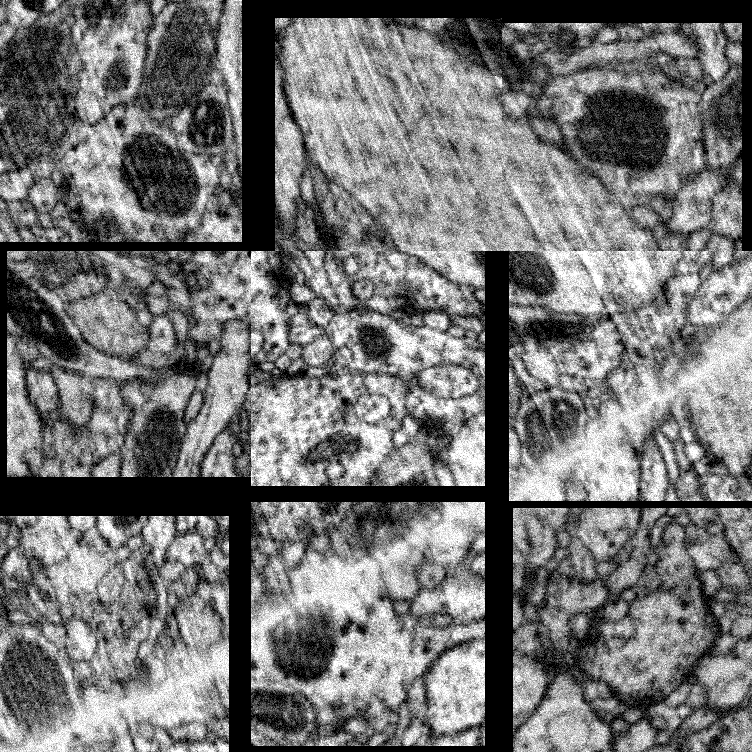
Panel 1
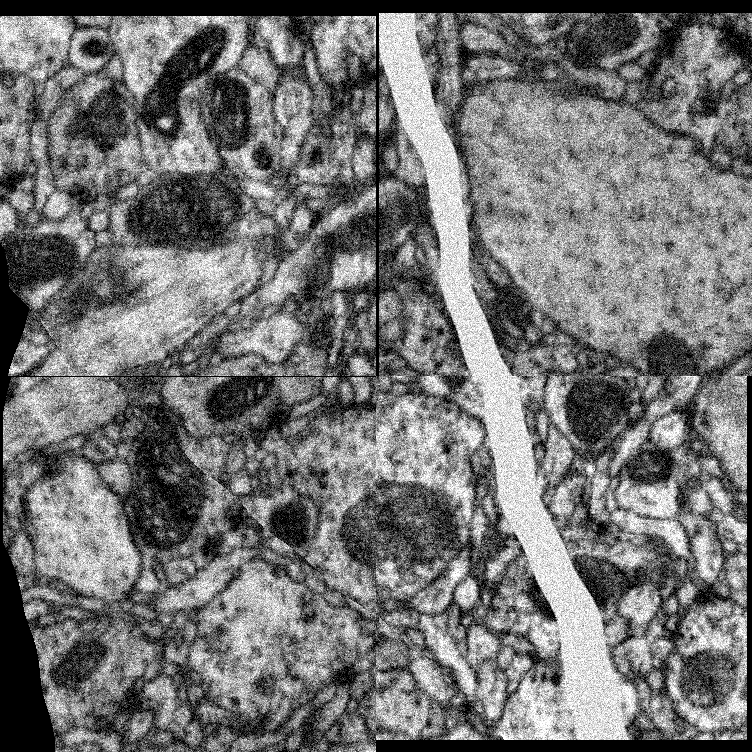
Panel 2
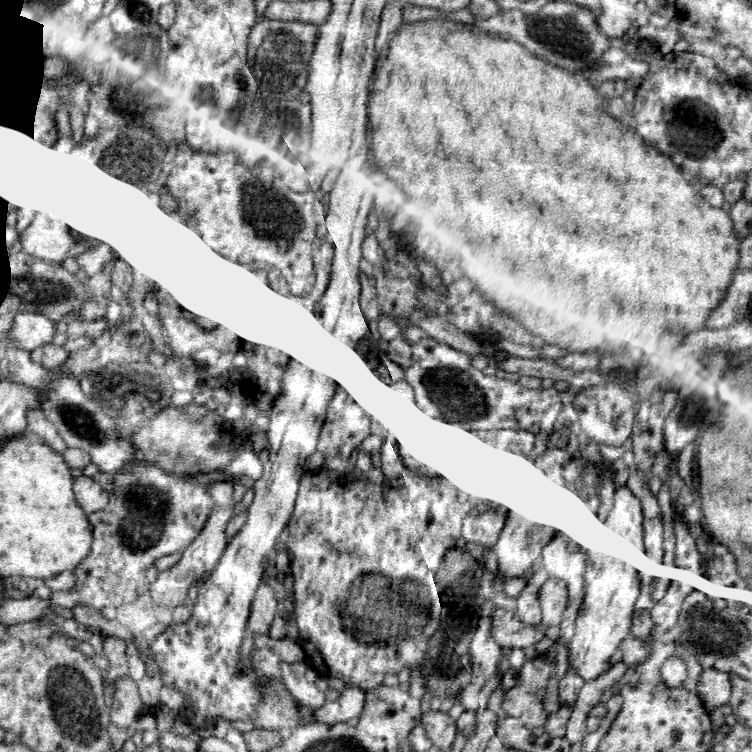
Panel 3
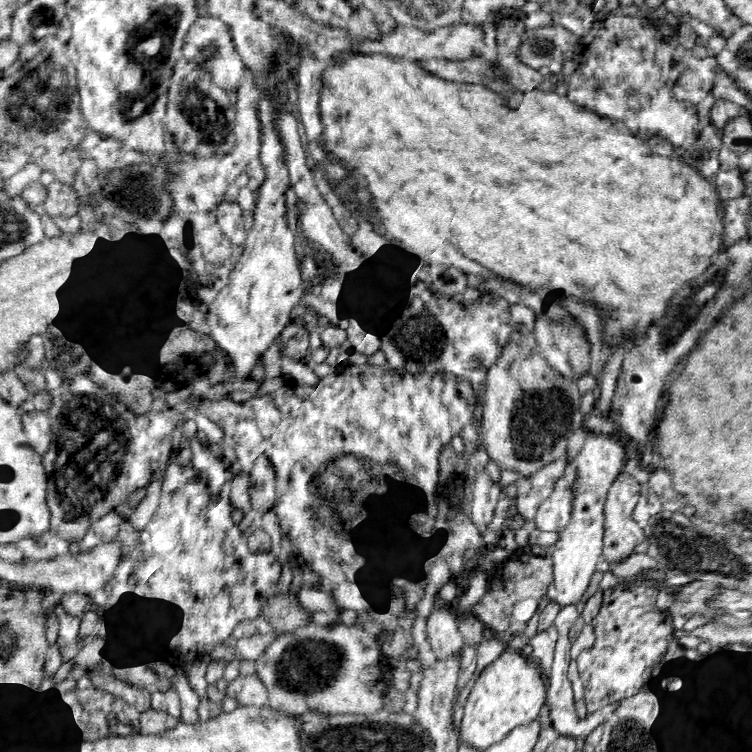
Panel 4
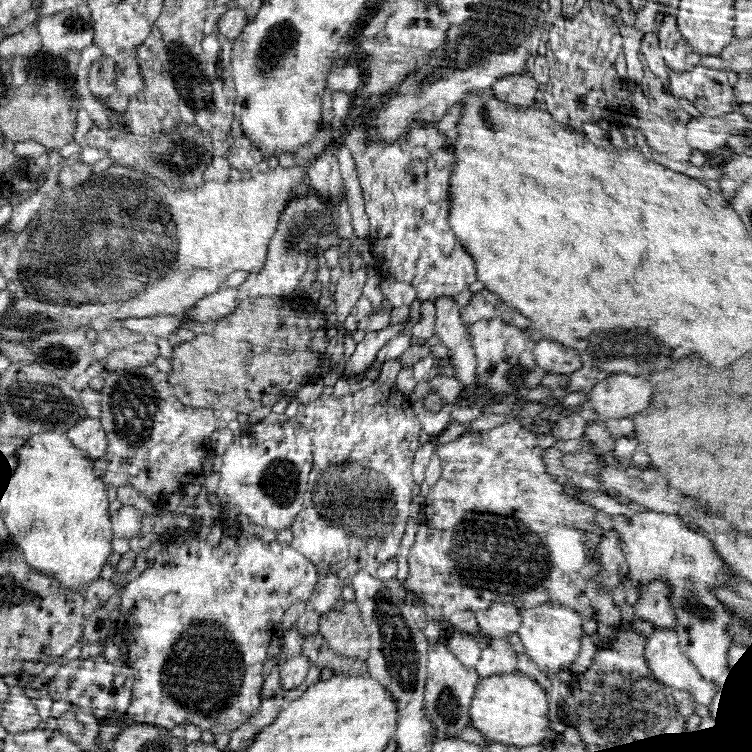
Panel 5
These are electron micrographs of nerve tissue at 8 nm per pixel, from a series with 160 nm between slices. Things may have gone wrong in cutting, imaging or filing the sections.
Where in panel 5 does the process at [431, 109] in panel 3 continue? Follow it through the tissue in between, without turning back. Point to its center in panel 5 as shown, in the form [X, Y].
[630, 257]

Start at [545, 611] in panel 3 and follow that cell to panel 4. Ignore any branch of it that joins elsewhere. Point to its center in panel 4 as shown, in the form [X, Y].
[555, 514]

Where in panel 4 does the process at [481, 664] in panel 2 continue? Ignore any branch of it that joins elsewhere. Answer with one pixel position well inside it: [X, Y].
[443, 633]

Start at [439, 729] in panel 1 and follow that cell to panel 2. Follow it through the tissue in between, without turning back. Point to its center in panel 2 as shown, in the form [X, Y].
[548, 714]

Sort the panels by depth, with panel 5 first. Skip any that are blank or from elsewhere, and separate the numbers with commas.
5, 2, 4, 3, 1

